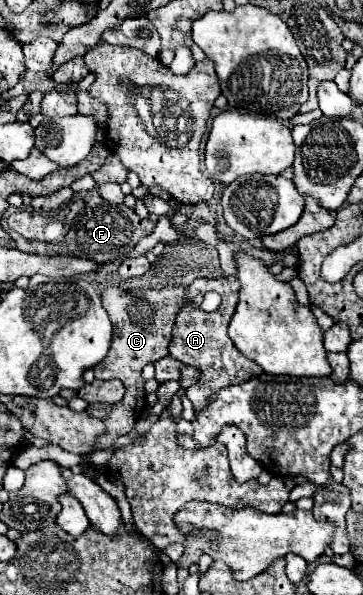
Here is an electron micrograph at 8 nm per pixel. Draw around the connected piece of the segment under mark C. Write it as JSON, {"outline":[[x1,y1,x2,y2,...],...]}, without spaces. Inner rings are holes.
{"outline":[[108,287,102,293,102,307,106,309,112,321,112,345,108,355,94,367,93,371,96,379,117,378,124,381,124,387,126,387,122,401,114,405,104,405,104,409,86,409,90,415,104,421,106,425,104,437,116,439,120,435,126,435,134,427,134,423,140,419,146,407,142,367,148,363,156,363,158,359,168,355,172,327,182,307,182,301,186,301,184,287,166,287,160,291,150,291,150,289,122,291,118,287]]}

